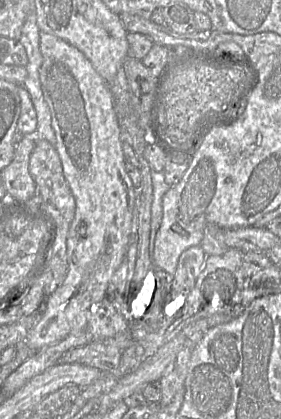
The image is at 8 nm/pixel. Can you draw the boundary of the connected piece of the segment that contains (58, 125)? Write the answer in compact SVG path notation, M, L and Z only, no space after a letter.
M40 31L40 50L43 57L39 70L41 88L51 113L55 148L61 160L64 177L75 199L75 215L67 235L66 278L51 294L45 310L25 339L32 352L55 344L69 334L85 331L92 305L106 297L108 284L126 256L136 200L135 187L124 168L122 130L108 83L80 50L63 39Z

